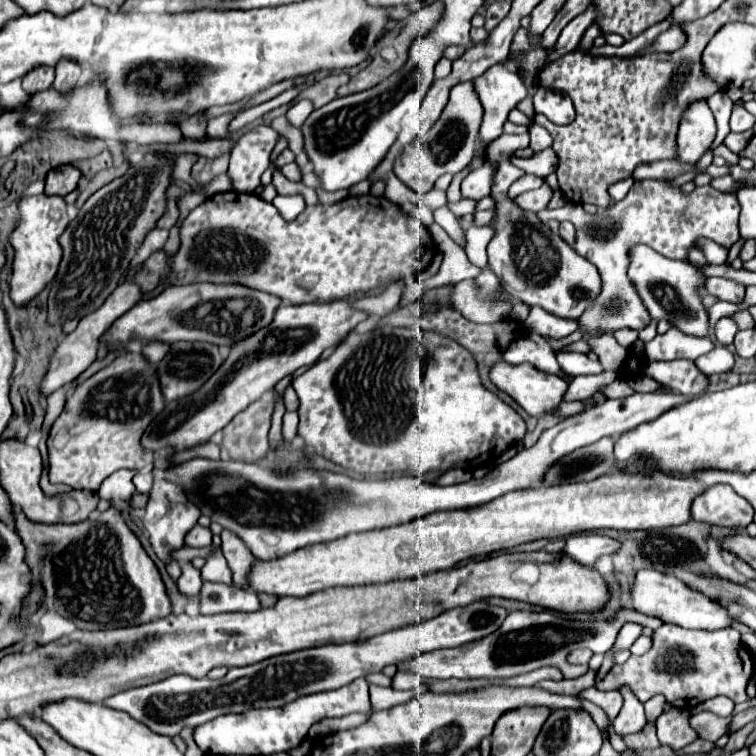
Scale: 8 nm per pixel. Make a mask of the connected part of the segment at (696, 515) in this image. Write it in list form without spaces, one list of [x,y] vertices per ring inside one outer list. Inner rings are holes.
[[[713,485],[693,499],[691,519],[709,525],[723,525],[731,529],[745,529],[753,521],[753,507],[729,485]]]

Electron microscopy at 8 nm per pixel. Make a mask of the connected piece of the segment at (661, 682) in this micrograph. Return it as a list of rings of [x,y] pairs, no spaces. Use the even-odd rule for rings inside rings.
[[[663,625],[661,629],[655,631],[653,647],[649,653],[645,653],[641,657],[631,655],[631,659],[627,663],[615,665],[605,675],[605,679],[597,683],[597,689],[609,691],[609,689],[619,689],[621,685],[629,685],[633,689],[633,693],[637,695],[637,699],[643,703],[647,699],[651,699],[653,695],[661,693],[675,707],[697,705],[697,703],[703,703],[717,695],[725,695],[725,697],[733,699],[734,703],[741,703],[749,701],[747,693],[743,691],[743,685],[747,685],[747,681],[749,681],[749,663],[747,663],[749,655],[745,657],[743,653],[749,653],[749,651],[741,643],[741,633],[733,627],[721,629],[721,631],[695,631],[695,629],[681,629],[679,625]]]

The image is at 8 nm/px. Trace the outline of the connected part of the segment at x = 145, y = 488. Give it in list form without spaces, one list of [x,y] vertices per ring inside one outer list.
[[[137,473],[133,477],[133,483],[139,493],[149,493],[153,487],[153,473]]]

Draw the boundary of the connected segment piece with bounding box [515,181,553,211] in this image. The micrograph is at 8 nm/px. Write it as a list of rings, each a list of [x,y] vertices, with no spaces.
[[[547,181],[537,189],[537,191],[529,191],[529,193],[523,193],[519,195],[515,201],[519,203],[521,209],[529,209],[529,211],[541,211],[541,209],[547,209],[549,201],[553,197],[553,189],[547,185]]]

